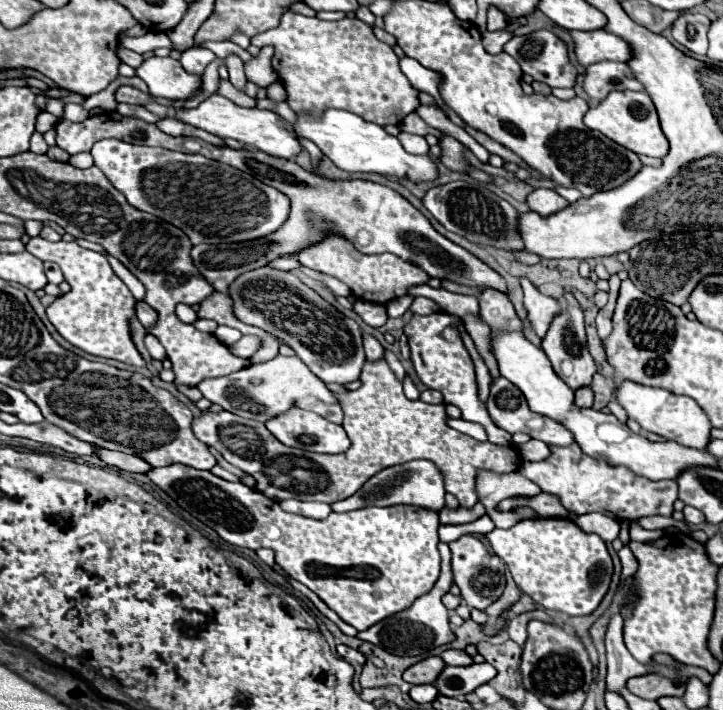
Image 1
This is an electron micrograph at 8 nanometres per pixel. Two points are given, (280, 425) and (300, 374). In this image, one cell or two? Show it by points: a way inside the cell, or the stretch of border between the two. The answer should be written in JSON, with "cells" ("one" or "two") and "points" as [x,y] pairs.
{"cells":"two","points":[[265,423],[276,415],[292,408],[292,405],[296,405],[296,407],[303,410],[315,412],[315,414],[323,416],[329,422],[342,425]]}

